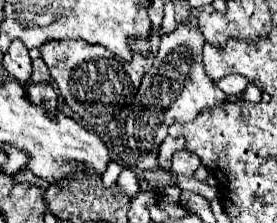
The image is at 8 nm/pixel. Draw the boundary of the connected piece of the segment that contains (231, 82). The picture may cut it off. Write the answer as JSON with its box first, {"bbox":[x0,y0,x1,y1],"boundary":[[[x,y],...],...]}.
{"bbox":[216,74,250,96],"boundary":[[[232,74],[232,76],[222,78],[222,80],[216,82],[216,84],[218,84],[228,96],[236,96],[236,94],[244,92],[244,88],[246,88],[250,82],[248,82],[248,78],[240,76],[240,74]]]}

